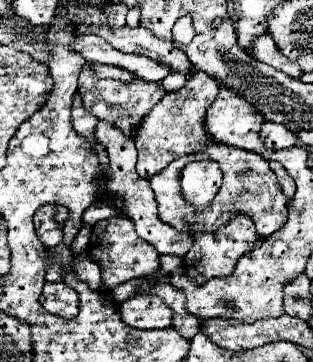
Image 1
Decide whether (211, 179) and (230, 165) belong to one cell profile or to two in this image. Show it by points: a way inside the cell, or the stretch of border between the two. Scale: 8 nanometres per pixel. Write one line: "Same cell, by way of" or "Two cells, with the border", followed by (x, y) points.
Two cells, with the border (193, 208), (196, 210), (206, 208), (213, 201), (222, 184), (222, 172), (219, 165), (214, 160), (201, 160)

